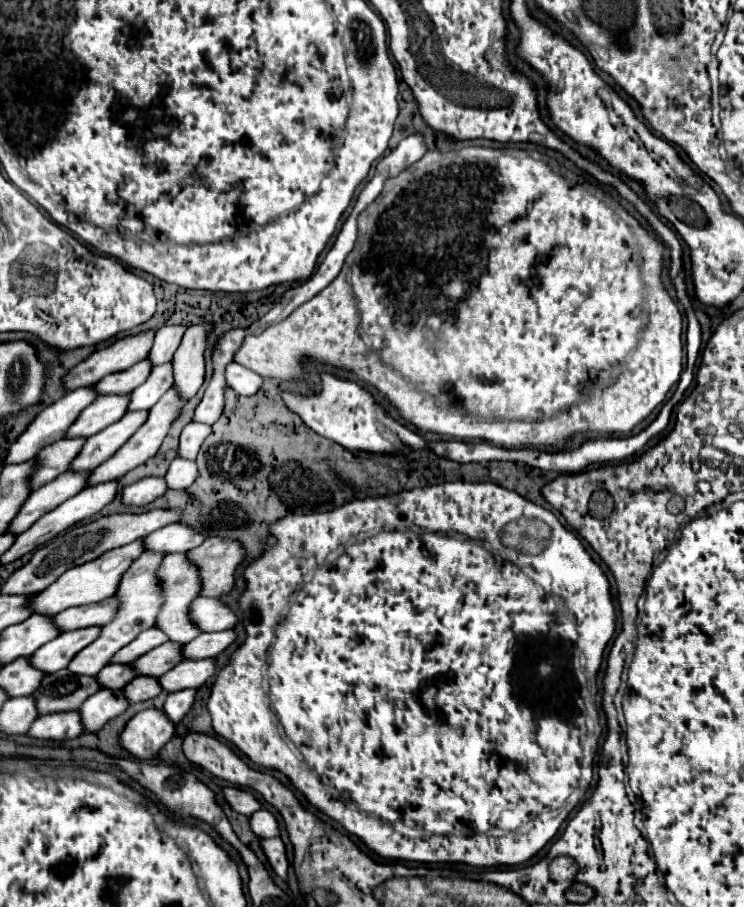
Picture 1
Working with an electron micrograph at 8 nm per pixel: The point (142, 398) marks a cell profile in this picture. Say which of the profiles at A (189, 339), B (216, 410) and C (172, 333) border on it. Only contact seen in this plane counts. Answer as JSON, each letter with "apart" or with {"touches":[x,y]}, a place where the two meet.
{"A":{"touches":[173,373]},"B":"apart","C":{"touches":[162,363]}}

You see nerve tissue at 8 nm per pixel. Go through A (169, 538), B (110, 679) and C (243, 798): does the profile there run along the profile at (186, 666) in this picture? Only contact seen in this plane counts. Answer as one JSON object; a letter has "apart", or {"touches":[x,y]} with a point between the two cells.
{"A":"apart","B":"apart","C":"apart"}

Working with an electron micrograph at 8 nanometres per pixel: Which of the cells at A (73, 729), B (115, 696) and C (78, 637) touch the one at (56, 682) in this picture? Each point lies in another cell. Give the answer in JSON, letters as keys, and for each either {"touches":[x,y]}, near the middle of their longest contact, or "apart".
{"A":{"touches":[58,711]},"B":{"touches":[89,697]},"C":{"touches":[57,670]}}

